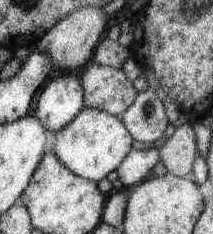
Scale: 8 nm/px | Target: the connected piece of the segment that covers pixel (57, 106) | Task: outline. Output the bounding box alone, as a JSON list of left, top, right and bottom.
[33,74,84,136]

